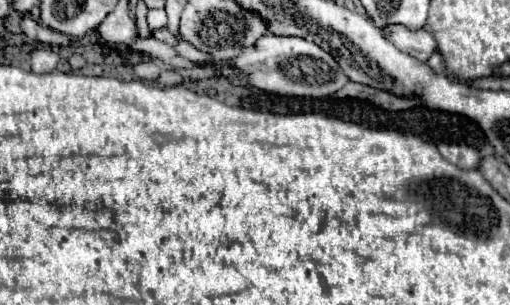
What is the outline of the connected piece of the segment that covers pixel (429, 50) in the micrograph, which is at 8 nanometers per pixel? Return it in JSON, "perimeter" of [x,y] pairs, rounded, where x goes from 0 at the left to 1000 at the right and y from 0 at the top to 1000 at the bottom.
{"perimeter":[[[759,85],[751,105],[782,164],[806,177],[810,190],[822,190],[822,203],[837,203],[841,184],[857,170],[857,138],[837,98],[806,105],[790,85]]]}

